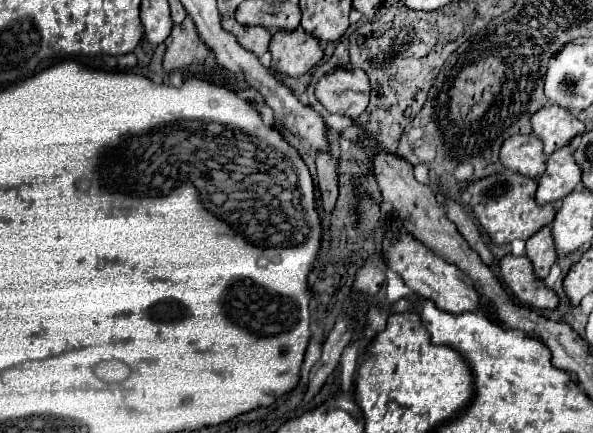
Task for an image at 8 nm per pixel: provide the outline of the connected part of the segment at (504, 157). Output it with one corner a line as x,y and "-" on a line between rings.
534,134
510,136
500,150
500,160
508,170
528,174
532,178
546,170
546,154
542,150
542,140

